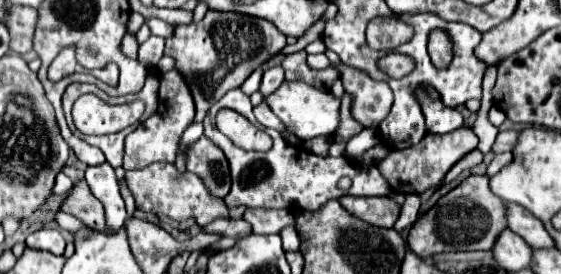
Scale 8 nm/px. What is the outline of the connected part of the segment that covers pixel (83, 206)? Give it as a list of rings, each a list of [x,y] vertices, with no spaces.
[[[86,180],[74,184],[74,190],[70,192],[70,196],[64,200],[62,210],[78,216],[80,220],[84,220],[90,228],[102,232],[102,234],[116,234],[114,230],[108,230],[106,224],[106,214],[104,214],[104,206],[102,202],[90,192]]]

